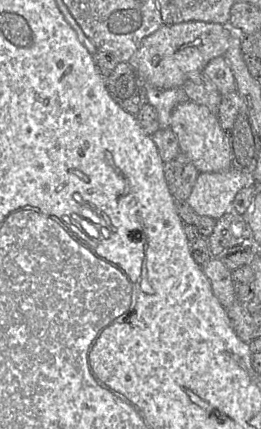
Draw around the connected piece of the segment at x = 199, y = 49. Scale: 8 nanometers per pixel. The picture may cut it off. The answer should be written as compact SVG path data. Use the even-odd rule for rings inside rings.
M188 21L173 25L162 24L154 33L146 36L128 63L140 79L158 89L182 88L192 76L201 73L207 63L223 56L228 49L233 31L229 25Z

